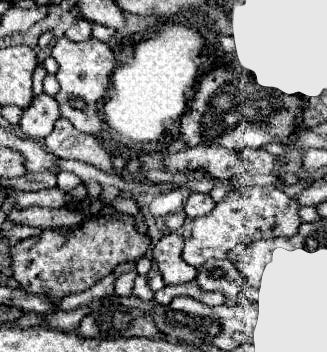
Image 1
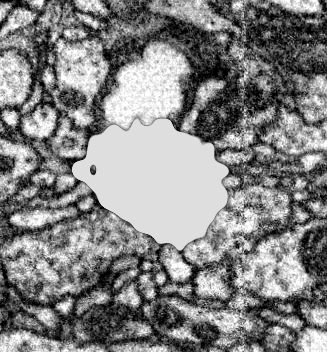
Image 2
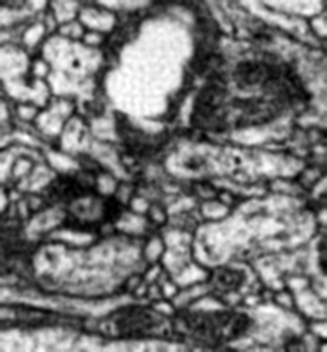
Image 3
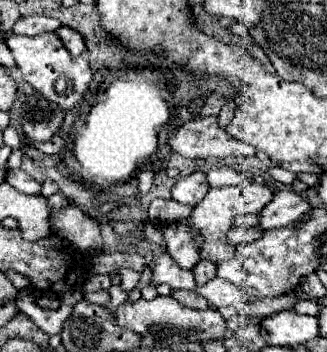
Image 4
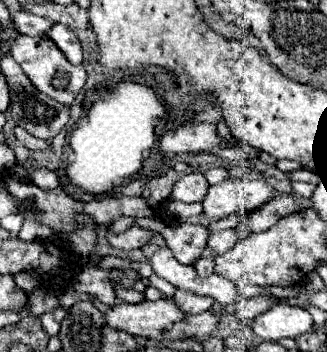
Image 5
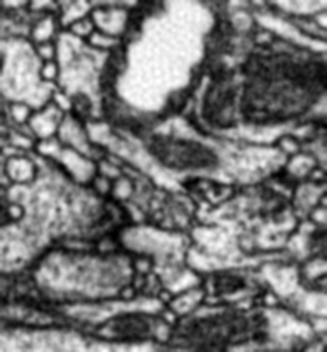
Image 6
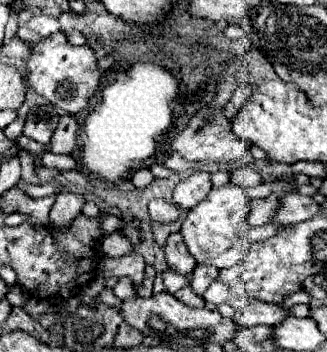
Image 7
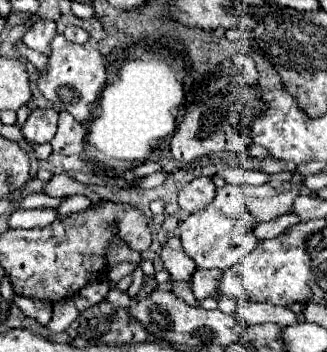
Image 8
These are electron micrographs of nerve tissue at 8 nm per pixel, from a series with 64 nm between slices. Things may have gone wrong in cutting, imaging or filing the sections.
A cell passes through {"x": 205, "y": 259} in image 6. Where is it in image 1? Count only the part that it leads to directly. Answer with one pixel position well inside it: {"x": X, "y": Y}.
{"x": 249, "y": 214}

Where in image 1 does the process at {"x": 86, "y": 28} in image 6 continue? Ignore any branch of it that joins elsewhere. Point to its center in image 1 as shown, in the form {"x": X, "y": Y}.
{"x": 81, "y": 32}

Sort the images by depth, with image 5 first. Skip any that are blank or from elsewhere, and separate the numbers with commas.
5, 4, 7, 8, 2, 1, 3, 6

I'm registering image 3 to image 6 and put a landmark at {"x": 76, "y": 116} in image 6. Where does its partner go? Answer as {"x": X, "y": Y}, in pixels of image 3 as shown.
{"x": 83, "y": 112}

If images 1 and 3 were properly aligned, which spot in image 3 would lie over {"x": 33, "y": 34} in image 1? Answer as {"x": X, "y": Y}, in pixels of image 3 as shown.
{"x": 20, "y": 32}

